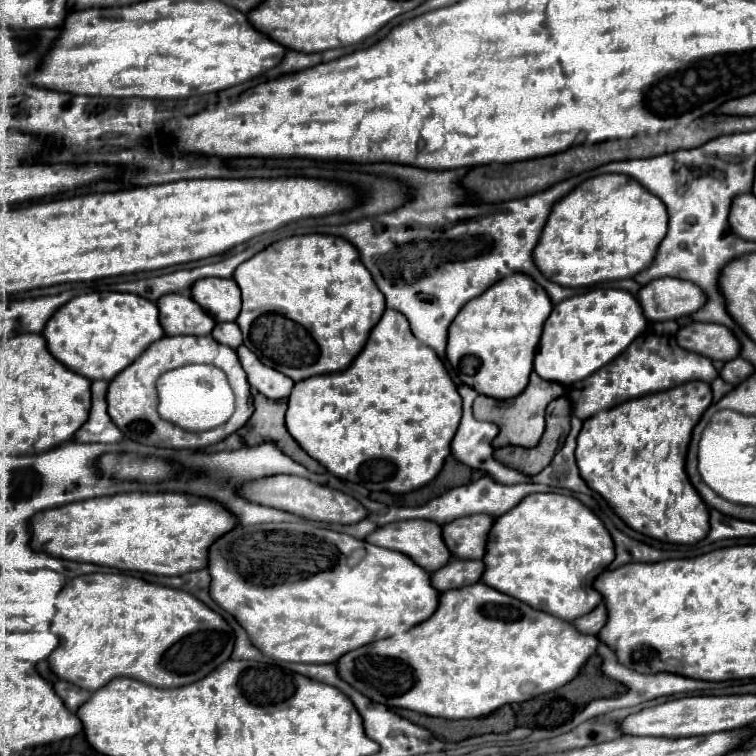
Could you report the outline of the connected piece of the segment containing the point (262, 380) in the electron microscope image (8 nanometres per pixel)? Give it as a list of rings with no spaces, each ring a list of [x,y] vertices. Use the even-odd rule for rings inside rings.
[[[245,346],[237,348],[239,360],[243,370],[247,372],[247,380],[253,388],[257,388],[261,394],[265,394],[267,398],[279,400],[279,398],[287,398],[291,394],[293,388],[293,380],[289,380],[285,374],[261,364],[261,360]]]

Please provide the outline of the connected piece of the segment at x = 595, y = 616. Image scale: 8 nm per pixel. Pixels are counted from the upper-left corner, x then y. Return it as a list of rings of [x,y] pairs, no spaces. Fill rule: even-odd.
[[[599,604],[593,612],[573,620],[573,626],[581,632],[581,634],[589,634],[589,636],[595,636],[603,626],[605,626],[605,620],[607,620],[607,610],[603,604]]]

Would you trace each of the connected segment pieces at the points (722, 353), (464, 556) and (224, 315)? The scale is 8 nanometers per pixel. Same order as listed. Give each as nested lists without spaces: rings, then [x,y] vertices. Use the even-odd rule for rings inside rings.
[[[691,322],[679,330],[677,344],[689,352],[697,352],[701,356],[709,356],[709,360],[729,362],[739,356],[739,342],[729,332],[729,328],[721,324],[705,324]]]
[[[485,514],[465,516],[453,520],[453,524],[443,524],[443,540],[451,556],[461,560],[481,560],[485,554],[487,532],[493,526],[493,518]]]
[[[197,280],[197,284],[191,286],[191,298],[197,300],[215,322],[233,322],[241,312],[241,294],[235,280]]]

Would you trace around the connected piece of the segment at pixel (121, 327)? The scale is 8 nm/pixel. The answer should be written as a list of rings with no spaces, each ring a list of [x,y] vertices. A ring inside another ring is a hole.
[[[91,292],[83,296],[75,296],[67,304],[63,304],[45,324],[43,338],[47,340],[49,352],[61,360],[69,370],[89,378],[89,380],[111,380],[117,372],[125,370],[151,342],[163,336],[163,328],[159,326],[157,306],[141,296],[123,294],[123,292]]]

